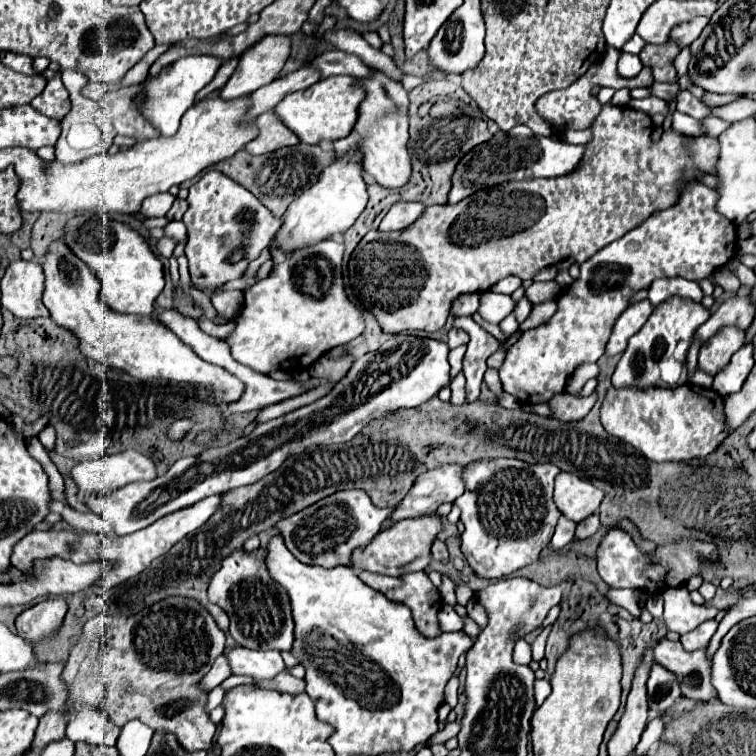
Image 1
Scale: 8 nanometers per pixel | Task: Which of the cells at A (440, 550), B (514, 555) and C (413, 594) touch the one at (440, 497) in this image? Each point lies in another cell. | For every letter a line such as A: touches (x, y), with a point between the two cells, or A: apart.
A: apart
B: touches (463, 483)
C: apart

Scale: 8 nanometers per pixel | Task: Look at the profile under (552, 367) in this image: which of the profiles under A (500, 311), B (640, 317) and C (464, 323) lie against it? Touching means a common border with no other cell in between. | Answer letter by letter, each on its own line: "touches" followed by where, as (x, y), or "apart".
A: apart
B: touches (612, 328)
C: touches (515, 342)

